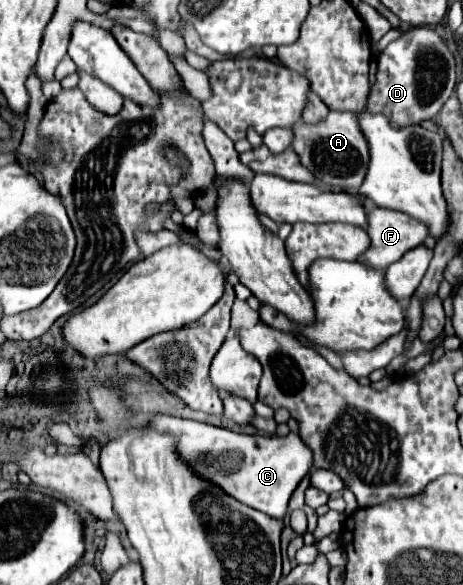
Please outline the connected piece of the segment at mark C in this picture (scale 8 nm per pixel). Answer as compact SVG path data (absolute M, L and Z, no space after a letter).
M154 415L152 427L176 437L178 455L194 469L194 473L198 473L198 477L218 485L236 501L274 519L282 519L286 515L292 491L314 465L310 447L300 439L298 433L290 433L288 437L244 435L172 415Z

